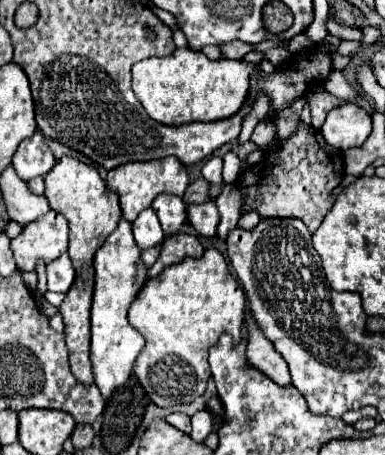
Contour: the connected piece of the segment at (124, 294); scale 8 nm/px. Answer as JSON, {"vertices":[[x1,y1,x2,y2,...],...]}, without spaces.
{"vertices":[[122,218,116,230,106,238,106,242,98,248,94,256,94,270,96,270,96,286,92,296,92,344,90,344,90,360,94,366,94,380,100,388,104,398,122,386,130,374,136,356,144,348,144,338,134,330,128,322,128,308,134,302,136,294,142,290,142,284,148,280,148,268,140,258,140,248,132,236,132,224]]}

